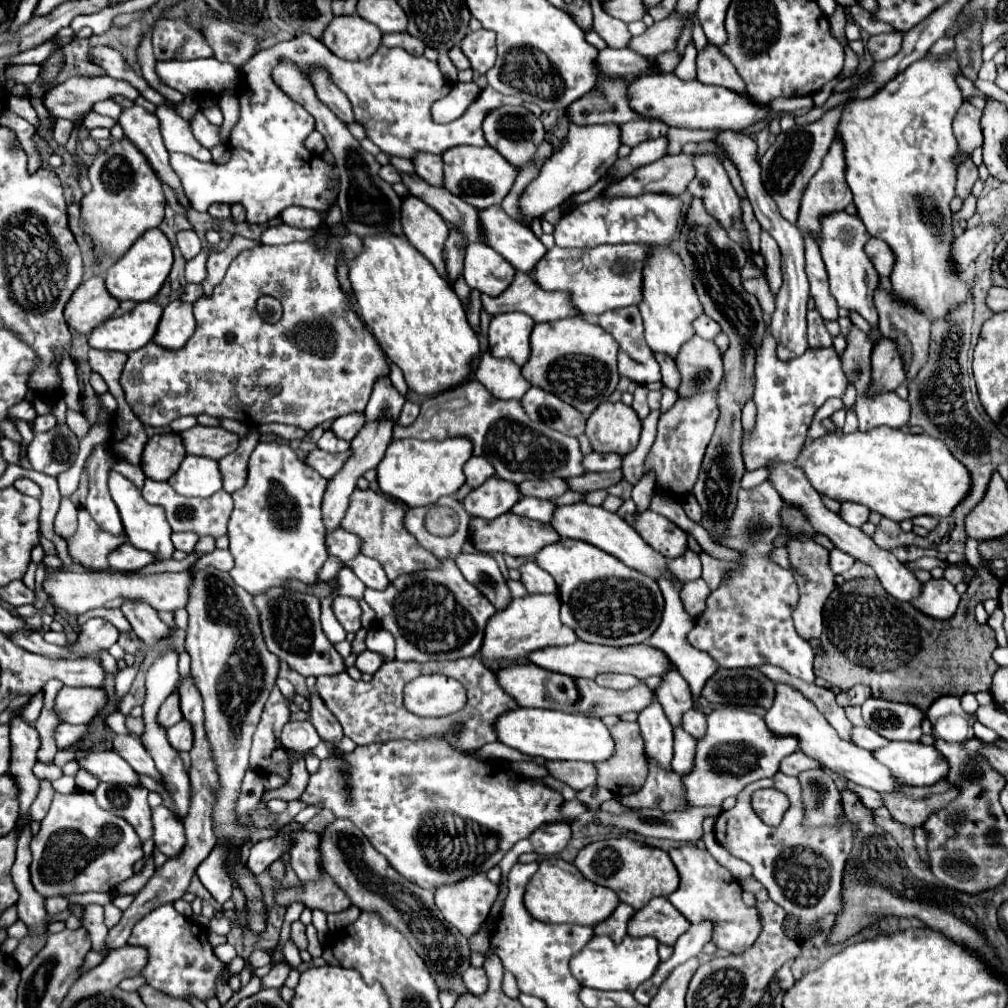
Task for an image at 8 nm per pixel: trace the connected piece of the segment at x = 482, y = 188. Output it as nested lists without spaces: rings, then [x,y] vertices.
[[[459,145],[443,151],[443,185],[453,195],[459,195],[465,203],[473,205],[475,209],[485,209],[489,205],[499,205],[505,195],[511,191],[513,181],[519,173],[511,163],[507,163],[501,153],[497,153],[493,147],[469,147]]]

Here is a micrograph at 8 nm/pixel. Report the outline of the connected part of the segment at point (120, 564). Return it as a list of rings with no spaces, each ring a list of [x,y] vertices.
[[[131,543],[121,545],[117,551],[113,551],[109,555],[109,565],[115,571],[123,571],[123,573],[131,573],[131,571],[139,571],[151,563],[155,563],[155,555],[151,555],[149,551],[139,551],[137,547],[133,547]]]

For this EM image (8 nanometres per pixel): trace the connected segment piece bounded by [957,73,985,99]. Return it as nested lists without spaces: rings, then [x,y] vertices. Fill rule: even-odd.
[[[957,75],[957,85],[961,87],[961,91],[963,91],[963,97],[967,99],[967,97],[971,97],[971,95],[979,95],[979,97],[985,97],[983,93],[979,93],[977,89],[975,89],[975,85],[973,85],[973,81],[969,81],[965,75]]]

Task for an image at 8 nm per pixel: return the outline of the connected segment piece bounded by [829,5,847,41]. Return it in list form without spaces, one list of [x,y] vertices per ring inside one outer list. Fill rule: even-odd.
[[[837,5],[837,9],[835,9],[835,13],[829,17],[829,21],[831,21],[831,31],[835,33],[835,37],[839,39],[839,41],[843,41],[843,37],[845,37],[845,15],[843,15],[843,11],[841,11],[841,5]]]

